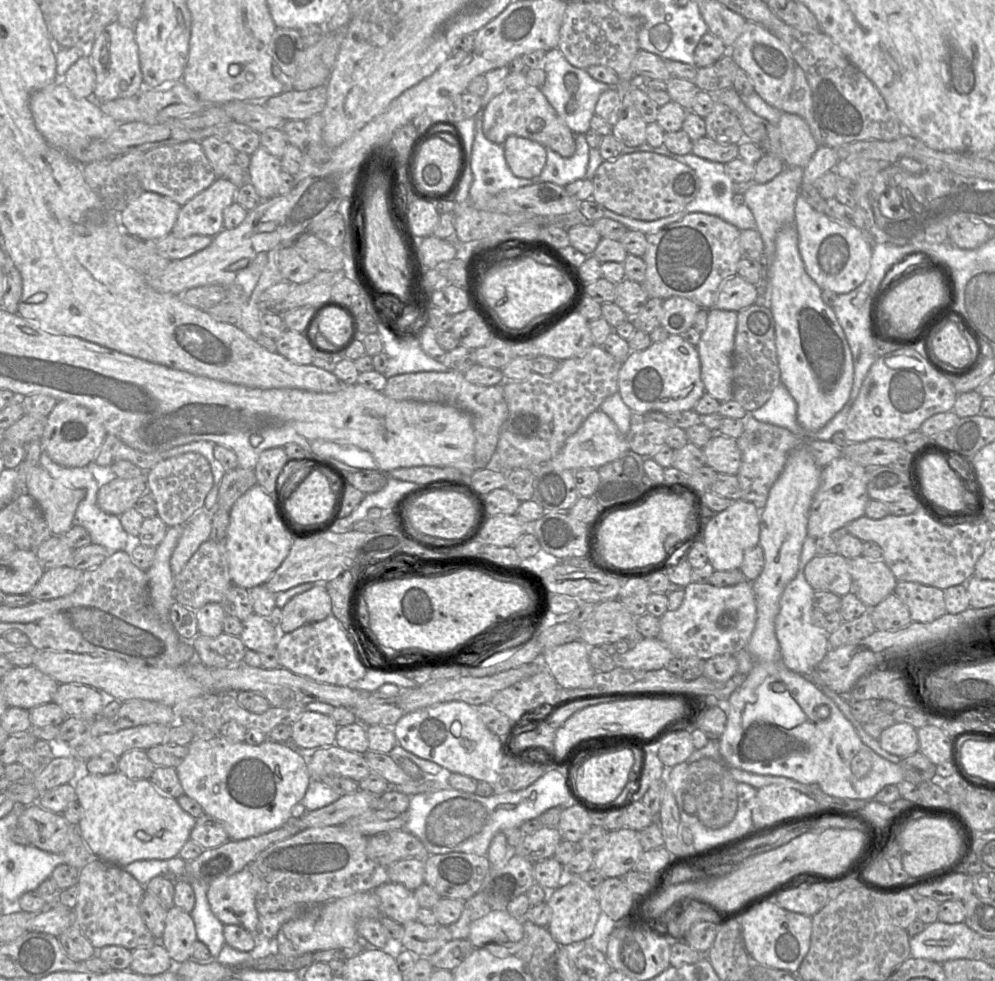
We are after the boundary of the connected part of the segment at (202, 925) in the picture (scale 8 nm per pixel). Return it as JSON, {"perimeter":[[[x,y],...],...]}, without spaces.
{"perimeter":[[[187,878],[194,894],[195,905],[190,915],[195,923],[197,939],[210,950],[212,959],[216,959],[226,944],[223,929],[224,924],[213,914],[207,899],[207,884],[197,879]]]}

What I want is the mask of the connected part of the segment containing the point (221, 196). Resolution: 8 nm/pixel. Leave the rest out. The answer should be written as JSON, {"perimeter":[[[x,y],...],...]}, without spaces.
{"perimeter":[[[226,177],[217,178],[210,187],[193,197],[181,207],[171,234],[176,238],[187,238],[193,235],[214,237],[224,228],[224,210],[235,202],[237,190],[238,187]]]}

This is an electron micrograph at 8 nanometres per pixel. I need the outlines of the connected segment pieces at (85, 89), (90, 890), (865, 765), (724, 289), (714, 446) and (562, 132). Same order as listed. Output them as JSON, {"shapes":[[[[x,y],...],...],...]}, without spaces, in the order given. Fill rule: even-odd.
{"shapes":[[[[89,55],[81,57],[69,68],[63,82],[76,98],[93,97],[96,86],[96,73]]],[[[94,857],[79,870],[79,895],[74,908],[75,924],[96,950],[116,945],[131,951],[157,941],[139,910],[145,887],[122,866]]],[[[803,438],[802,444],[790,452],[781,475],[770,489],[767,502],[760,511],[759,545],[764,551],[765,563],[760,575],[752,582],[757,619],[746,646],[754,658],[754,666],[750,673],[742,678],[738,688],[725,703],[727,722],[718,740],[719,750],[725,764],[750,773],[784,776],[804,784],[816,784],[825,793],[837,798],[873,800],[884,787],[899,785],[904,781],[900,765],[881,757],[868,747],[860,739],[852,723],[812,679],[785,666],[775,633],[775,619],[779,613],[780,597],[798,572],[803,543],[808,537],[810,506],[821,483],[823,468],[816,465],[805,445],[806,439],[808,438]],[[820,705],[827,705],[830,708],[828,718],[820,719],[817,716],[817,707]]],[[[737,274],[722,285],[717,294],[714,308],[739,312],[755,304],[757,296],[756,285]]],[[[715,433],[703,448],[703,452],[706,457],[706,465],[717,473],[738,474],[742,454],[737,439]]],[[[509,73],[502,91],[483,110],[483,133],[496,144],[503,145],[509,136],[518,136],[550,147],[561,157],[569,158],[576,150],[575,134],[557,115],[540,88],[528,83],[525,73]]]]}

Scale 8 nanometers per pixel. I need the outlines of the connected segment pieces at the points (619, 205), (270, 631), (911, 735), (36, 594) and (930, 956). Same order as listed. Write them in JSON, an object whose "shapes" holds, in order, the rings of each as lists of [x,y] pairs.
{"shapes":[[[[651,152],[622,153],[613,160],[603,161],[592,183],[592,199],[605,210],[642,221],[654,221],[683,211],[700,189],[700,180],[692,168]]],[[[255,613],[242,621],[242,631],[239,635],[246,649],[256,652],[276,648],[279,636],[280,625],[277,629],[269,619]]],[[[895,722],[878,739],[887,752],[906,758],[919,751],[918,729],[905,722]]],[[[71,566],[46,570],[30,590],[29,595],[34,601],[46,601],[68,596],[78,589],[82,582],[83,572]]],[[[936,921],[928,924],[926,928],[914,937],[910,937],[911,957],[921,958],[943,964],[955,959],[975,959],[970,944],[977,934],[965,922],[948,924]]]]}

